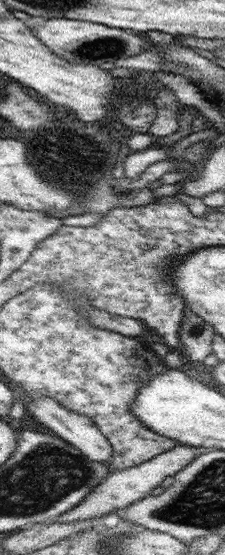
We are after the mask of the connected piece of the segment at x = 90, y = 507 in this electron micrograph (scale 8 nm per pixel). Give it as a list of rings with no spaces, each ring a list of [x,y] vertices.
[[[178,444],[175,448],[167,450],[167,452],[163,454],[158,454],[155,458],[147,462],[142,462],[137,466],[123,470],[113,471],[105,478],[105,482],[101,482],[93,492],[89,492],[89,494],[85,496],[85,500],[81,500],[79,506],[75,506],[75,508],[71,508],[71,510],[68,510],[65,514],[61,514],[61,518],[55,521],[71,523],[93,517],[101,518],[101,516],[117,512],[117,510],[131,505],[133,502],[147,497],[155,487],[161,486],[167,476],[175,476],[181,469],[189,465],[197,455],[199,455],[199,451],[195,446]]]

